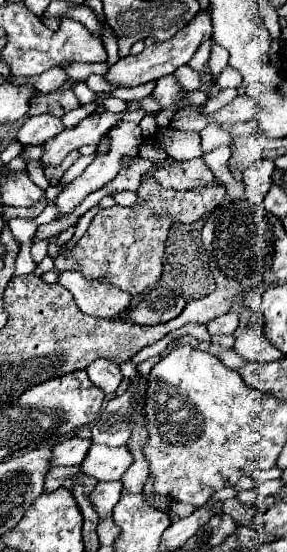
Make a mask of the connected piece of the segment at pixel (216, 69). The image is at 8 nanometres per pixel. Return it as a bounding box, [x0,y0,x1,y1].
[209,43,229,79]

